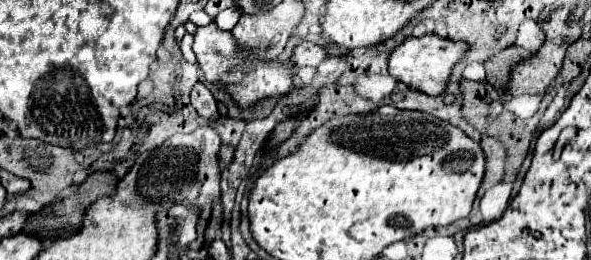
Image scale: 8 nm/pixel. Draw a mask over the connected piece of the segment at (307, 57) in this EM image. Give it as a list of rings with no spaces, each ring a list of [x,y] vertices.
[[[301,42],[293,56],[291,56],[291,62],[295,68],[305,68],[305,66],[311,66],[311,68],[317,68],[323,60],[327,58],[327,52],[323,46],[319,44],[313,44],[313,42]]]

